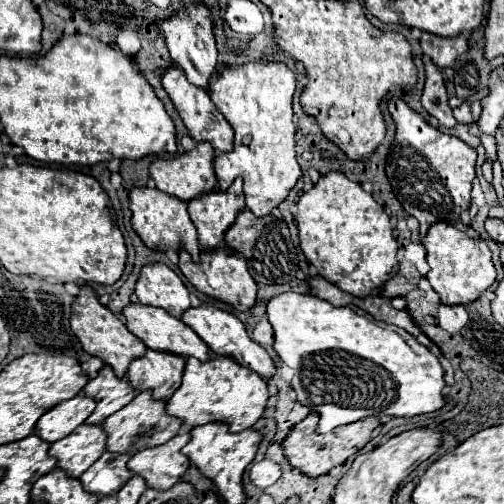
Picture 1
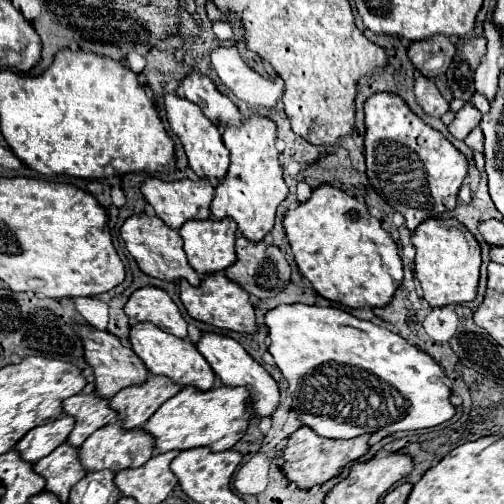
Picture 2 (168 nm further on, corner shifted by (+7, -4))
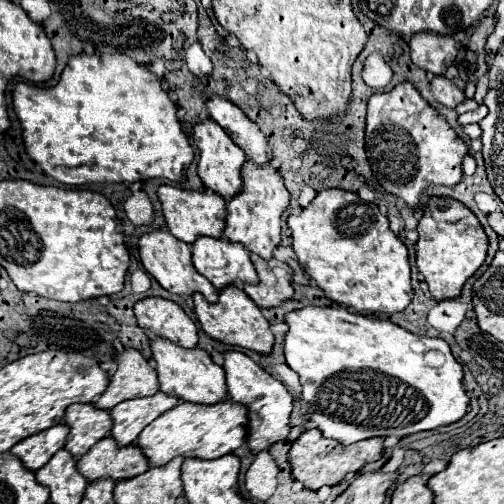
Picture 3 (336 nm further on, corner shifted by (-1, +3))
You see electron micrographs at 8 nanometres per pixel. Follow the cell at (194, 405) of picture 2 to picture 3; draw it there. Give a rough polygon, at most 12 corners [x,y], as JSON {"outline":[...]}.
{"outline":[[232,400],[158,416],[136,444],[152,466],[220,458],[248,434]]}

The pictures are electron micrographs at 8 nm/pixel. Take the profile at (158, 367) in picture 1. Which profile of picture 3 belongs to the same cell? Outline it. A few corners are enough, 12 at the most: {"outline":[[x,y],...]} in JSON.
{"outline":[[164,392],[110,410],[112,436],[132,444],[142,428],[180,400]]}

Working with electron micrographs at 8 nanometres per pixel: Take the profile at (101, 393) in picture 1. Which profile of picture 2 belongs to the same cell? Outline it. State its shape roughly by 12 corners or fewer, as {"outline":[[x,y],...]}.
{"outline":[[78,393],[64,401],[76,419],[68,445],[80,447],[118,419],[106,399]]}

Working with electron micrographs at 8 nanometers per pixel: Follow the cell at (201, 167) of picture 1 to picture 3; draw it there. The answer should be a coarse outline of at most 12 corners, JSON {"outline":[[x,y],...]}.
{"outline":[[158,186],[168,230],[192,244],[222,236],[226,200]]}

